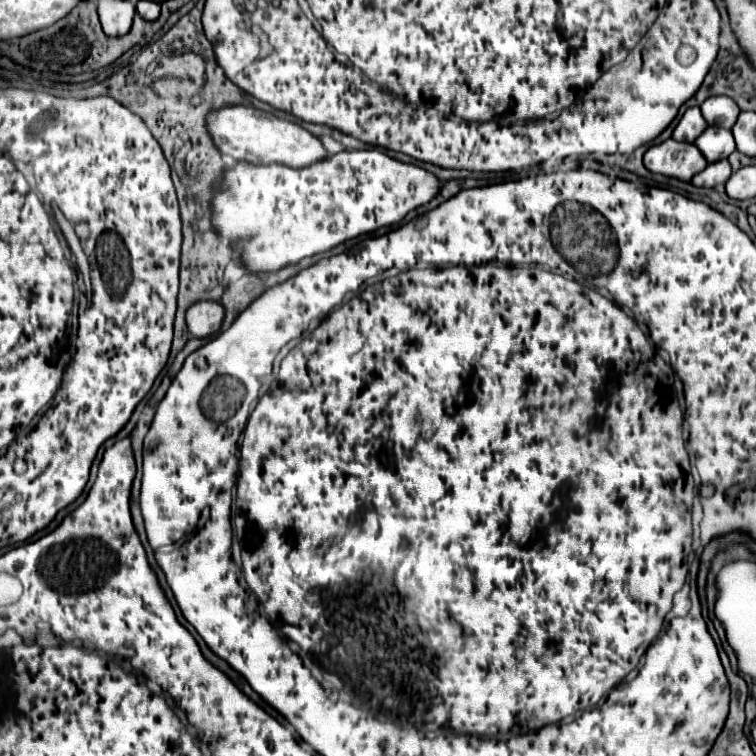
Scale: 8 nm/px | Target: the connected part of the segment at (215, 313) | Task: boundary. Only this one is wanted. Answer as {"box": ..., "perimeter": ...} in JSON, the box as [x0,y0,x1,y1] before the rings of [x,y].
{"box":[186,301,224,339],"perimeter":[[[196,301],[186,311],[188,333],[198,339],[206,339],[212,333],[216,333],[222,325],[222,319],[224,319],[224,309],[216,301]]]}

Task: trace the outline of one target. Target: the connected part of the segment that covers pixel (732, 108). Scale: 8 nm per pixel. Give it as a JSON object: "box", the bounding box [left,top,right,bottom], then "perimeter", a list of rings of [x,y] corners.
{"box":[702,97,738,129],"perimeter":[[[708,97],[702,105],[702,115],[708,121],[708,125],[718,125],[724,129],[730,129],[738,119],[738,105],[730,97]]]}

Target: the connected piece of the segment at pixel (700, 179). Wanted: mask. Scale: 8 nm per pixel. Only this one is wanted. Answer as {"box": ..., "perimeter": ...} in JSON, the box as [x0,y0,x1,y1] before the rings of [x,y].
{"box":[692,159,732,187],"perimeter":[[[722,159],[722,161],[716,161],[716,163],[710,163],[704,171],[700,171],[698,175],[692,177],[692,183],[696,187],[716,187],[716,185],[722,185],[728,181],[732,173],[732,167],[728,163],[728,159]]]}

